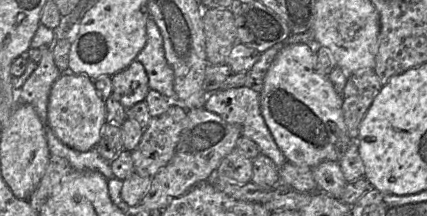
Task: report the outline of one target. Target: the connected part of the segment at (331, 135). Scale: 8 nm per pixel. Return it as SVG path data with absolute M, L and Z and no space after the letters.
M287 44L276 55L264 77L260 92L261 114L278 148L286 161L299 167L310 167L323 161L339 162L351 139L347 134L342 110L342 96L338 94L328 76L318 72L315 50L321 46L314 44Z

